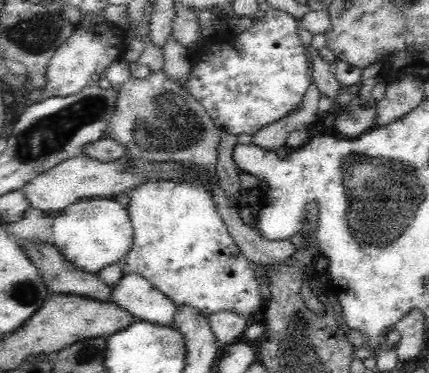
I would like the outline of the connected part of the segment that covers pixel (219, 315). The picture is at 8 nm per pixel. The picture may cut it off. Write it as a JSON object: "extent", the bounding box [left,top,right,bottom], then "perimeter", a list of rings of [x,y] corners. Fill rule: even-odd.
{"extent":[207,311,247,351],"perimeter":[[[221,311],[210,314],[207,317],[209,327],[215,335],[217,347],[223,351],[227,345],[232,345],[235,340],[241,341],[243,331],[247,327],[247,319],[233,313],[233,311]]]}

